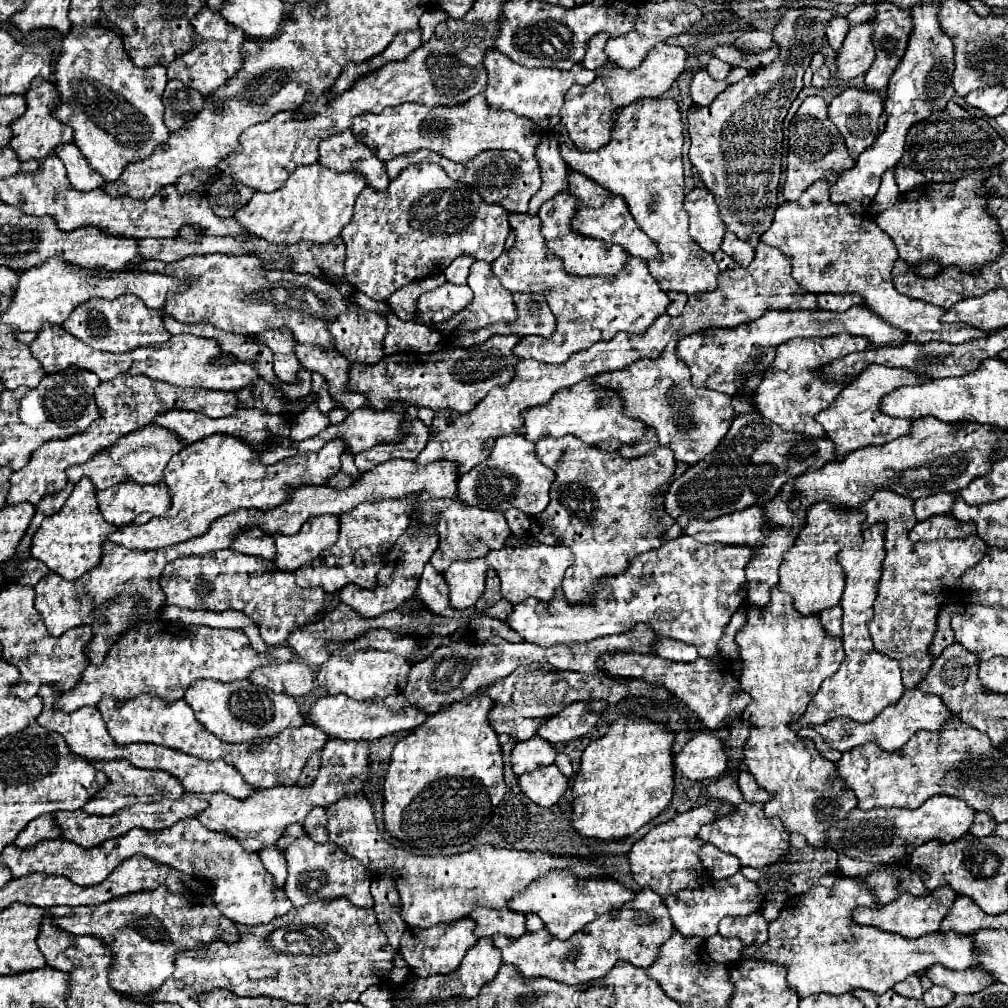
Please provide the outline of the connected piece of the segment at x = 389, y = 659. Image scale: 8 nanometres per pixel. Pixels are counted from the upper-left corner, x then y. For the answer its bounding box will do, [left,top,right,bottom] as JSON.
[318,651,410,699]

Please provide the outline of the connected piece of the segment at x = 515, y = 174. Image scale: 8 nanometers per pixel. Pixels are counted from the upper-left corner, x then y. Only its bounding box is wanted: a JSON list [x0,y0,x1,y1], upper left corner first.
[386,151,542,213]

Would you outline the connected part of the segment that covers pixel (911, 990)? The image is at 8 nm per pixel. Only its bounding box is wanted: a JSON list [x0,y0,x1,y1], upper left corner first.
[894,975,922,999]

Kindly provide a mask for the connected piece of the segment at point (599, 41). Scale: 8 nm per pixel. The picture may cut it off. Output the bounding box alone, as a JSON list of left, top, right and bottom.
[582,33,610,69]

